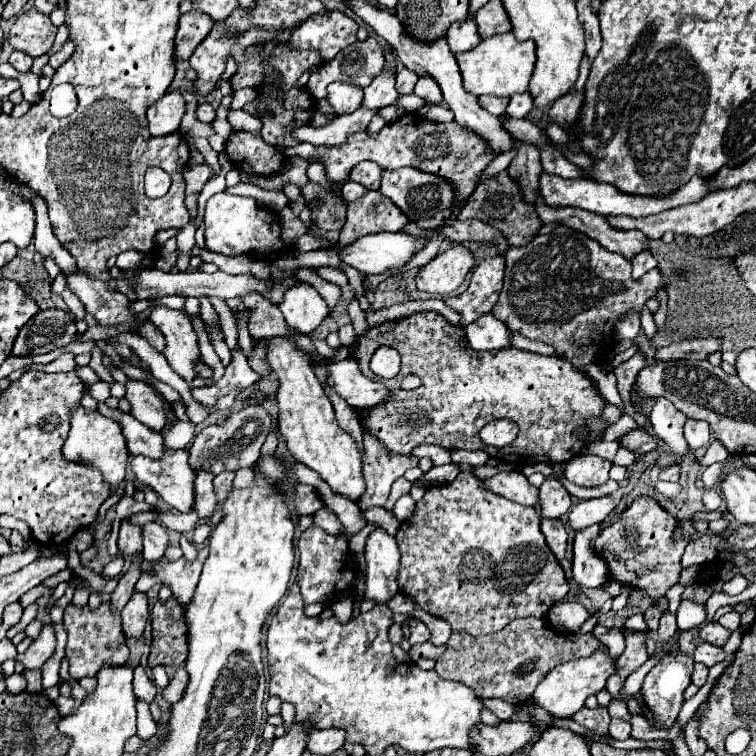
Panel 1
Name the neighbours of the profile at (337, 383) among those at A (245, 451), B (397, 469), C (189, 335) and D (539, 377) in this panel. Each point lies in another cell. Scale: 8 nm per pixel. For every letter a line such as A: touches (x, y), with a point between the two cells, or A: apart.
A: apart
B: apart
C: apart
D: touches (373, 381)

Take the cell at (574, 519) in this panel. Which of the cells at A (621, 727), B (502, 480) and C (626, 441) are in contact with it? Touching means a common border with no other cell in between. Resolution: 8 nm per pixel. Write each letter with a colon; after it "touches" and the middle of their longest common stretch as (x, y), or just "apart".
A: apart
B: apart
C: apart

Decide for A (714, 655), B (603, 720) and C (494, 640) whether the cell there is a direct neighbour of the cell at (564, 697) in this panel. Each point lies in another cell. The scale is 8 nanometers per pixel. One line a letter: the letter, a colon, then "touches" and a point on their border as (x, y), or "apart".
A: apart
B: touches (577, 711)
C: touches (562, 663)

